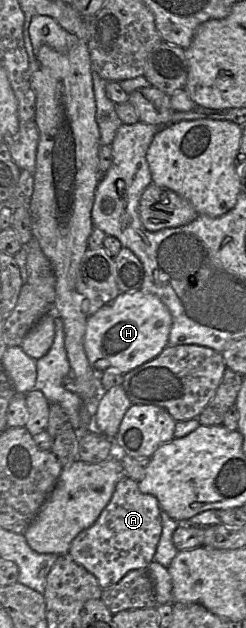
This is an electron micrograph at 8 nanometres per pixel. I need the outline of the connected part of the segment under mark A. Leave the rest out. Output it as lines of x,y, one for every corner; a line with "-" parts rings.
123,477
97,520
72,540
68,554
96,577
103,590
107,589
129,571
146,569
153,561
162,532
160,512
155,496
142,493
137,481

